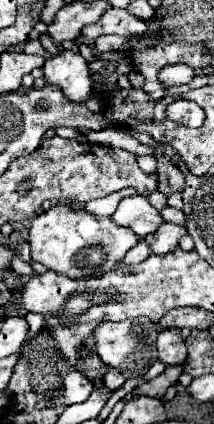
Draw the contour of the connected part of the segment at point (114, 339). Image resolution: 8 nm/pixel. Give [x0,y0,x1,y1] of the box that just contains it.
[95,318,157,378]

